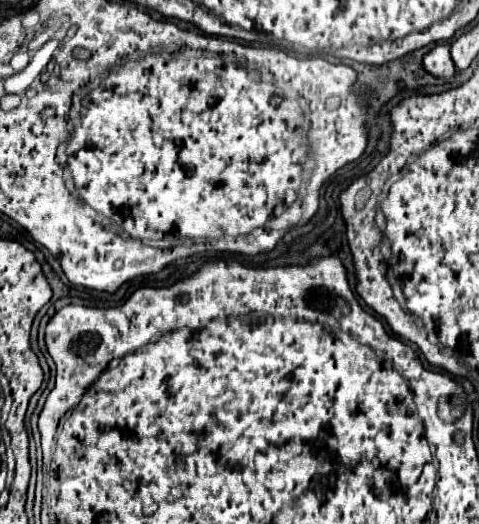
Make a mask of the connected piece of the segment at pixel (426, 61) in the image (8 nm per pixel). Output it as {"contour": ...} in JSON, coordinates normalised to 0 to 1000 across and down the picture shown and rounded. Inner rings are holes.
{"contour":[[[921,84],[921,88],[908,88],[900,99],[891,99],[883,107],[883,130],[896,141],[937,156],[946,149],[946,141],[950,141],[950,126],[946,126],[942,103],[937,103],[937,88]]]}

